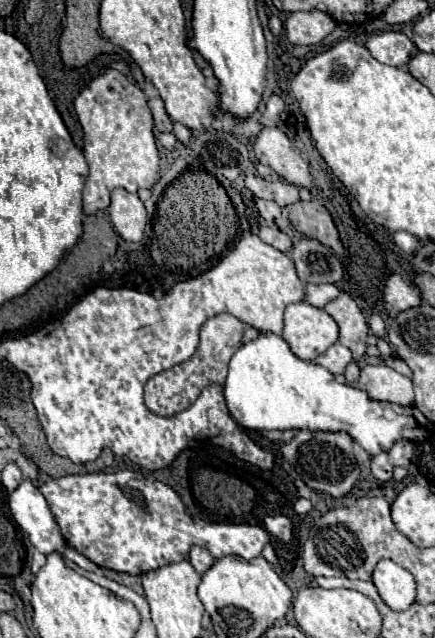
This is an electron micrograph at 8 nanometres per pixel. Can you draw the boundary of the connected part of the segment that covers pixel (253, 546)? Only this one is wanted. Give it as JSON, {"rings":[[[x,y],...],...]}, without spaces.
{"rings":[[[138,471],[64,475],[58,479],[42,479],[38,487],[48,501],[66,543],[98,567],[118,573],[142,575],[168,563],[182,561],[192,545],[208,549],[214,559],[222,559],[224,555],[254,559],[262,553],[272,535],[282,541],[292,539],[292,523],[284,515],[266,517],[264,525],[256,527],[194,521],[170,485],[148,481]]]}

